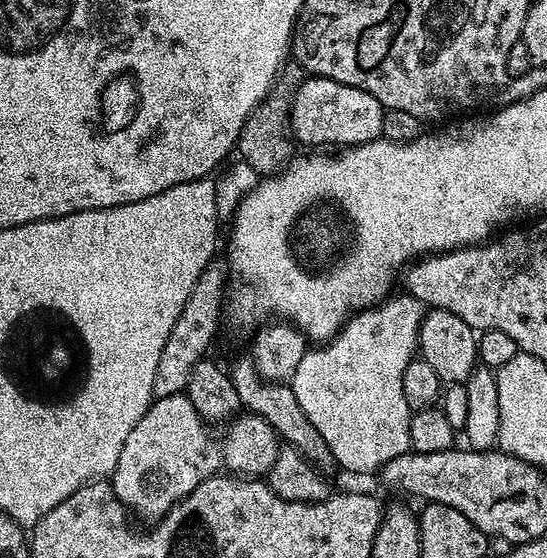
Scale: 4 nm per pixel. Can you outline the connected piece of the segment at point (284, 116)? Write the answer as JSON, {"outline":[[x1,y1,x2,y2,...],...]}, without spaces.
{"outline":[[293,58,288,59,275,78,270,92,259,102,242,126,236,142,240,159,255,169,259,176,270,176,278,173,294,155,293,140,290,133,290,114,292,102,296,98,297,89,307,77,306,71]]}

